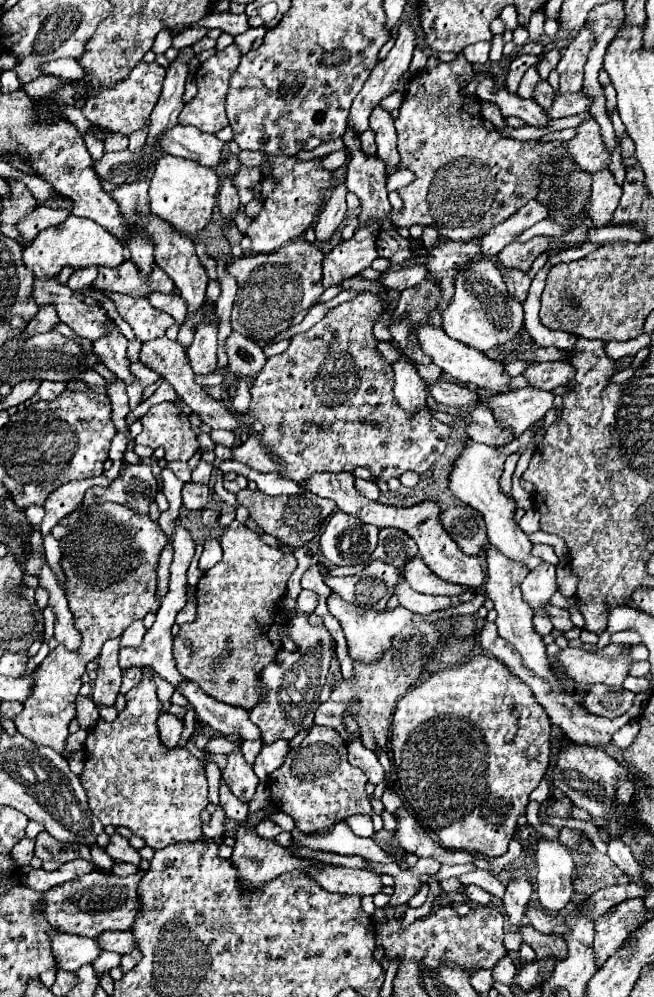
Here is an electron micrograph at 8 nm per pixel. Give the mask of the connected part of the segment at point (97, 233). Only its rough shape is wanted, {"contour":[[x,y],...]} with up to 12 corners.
{"contour":[[90,219],[40,231],[22,263],[36,279],[64,267],[118,267],[124,245]]}

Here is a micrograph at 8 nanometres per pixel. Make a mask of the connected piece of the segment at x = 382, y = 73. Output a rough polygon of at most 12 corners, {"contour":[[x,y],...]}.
{"contour":[[410,23],[384,61],[372,69],[348,121],[368,129],[374,105],[404,91],[416,35]]}

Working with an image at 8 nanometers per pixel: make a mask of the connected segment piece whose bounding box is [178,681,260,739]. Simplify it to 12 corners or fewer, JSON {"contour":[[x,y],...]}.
{"contour":[[192,681],[178,691],[222,735],[260,739],[248,711],[208,697]]}

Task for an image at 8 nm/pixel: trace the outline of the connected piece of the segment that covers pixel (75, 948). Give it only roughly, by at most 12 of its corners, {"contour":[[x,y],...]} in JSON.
{"contour":[[52,935],[56,967],[78,971],[100,953],[96,939]]}

